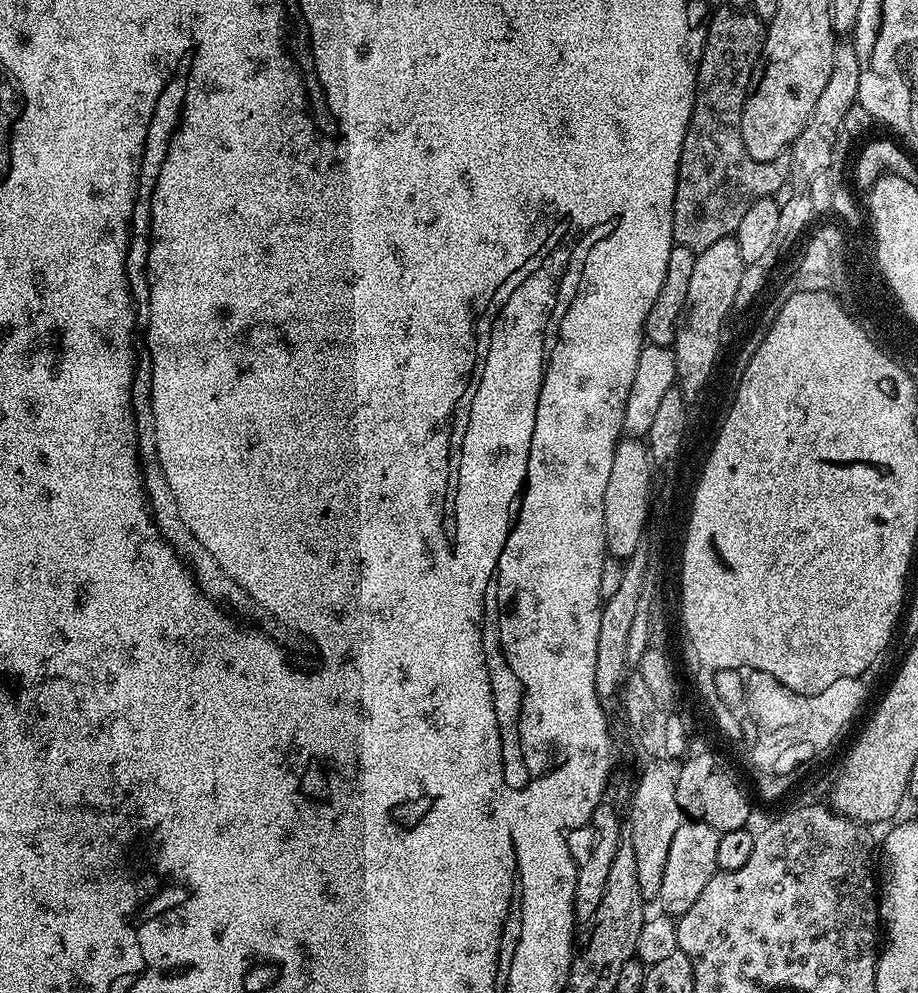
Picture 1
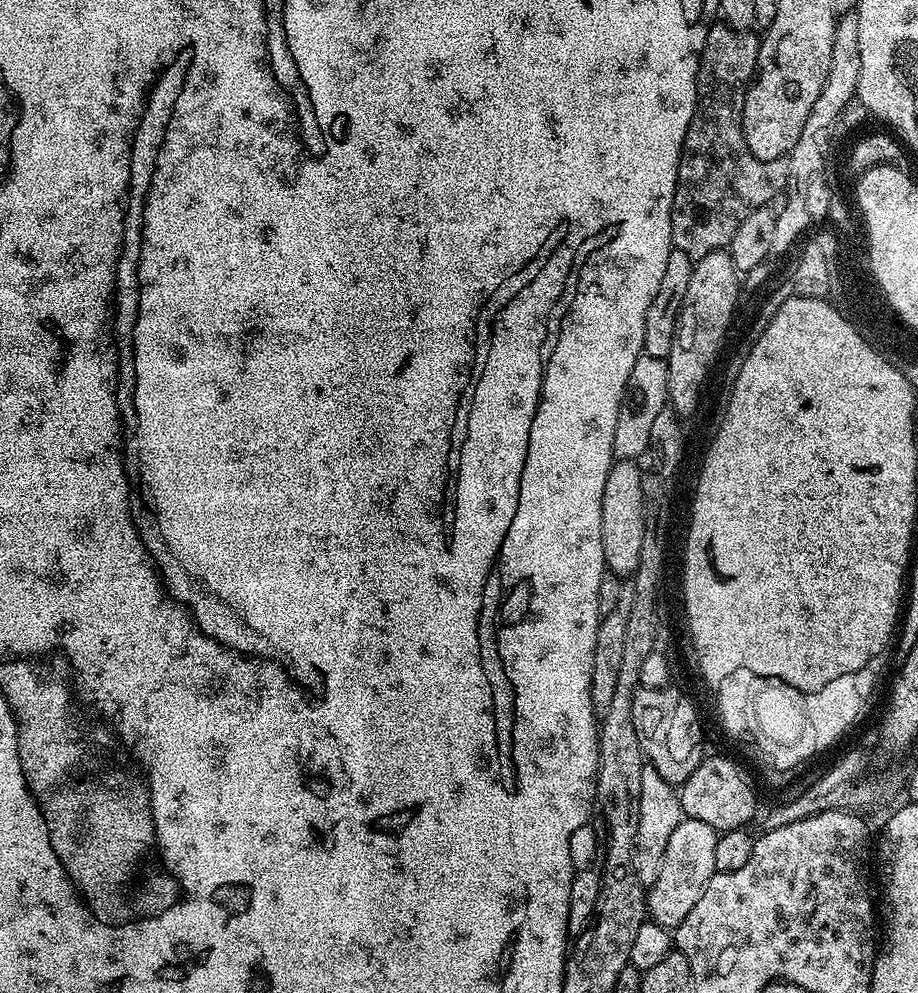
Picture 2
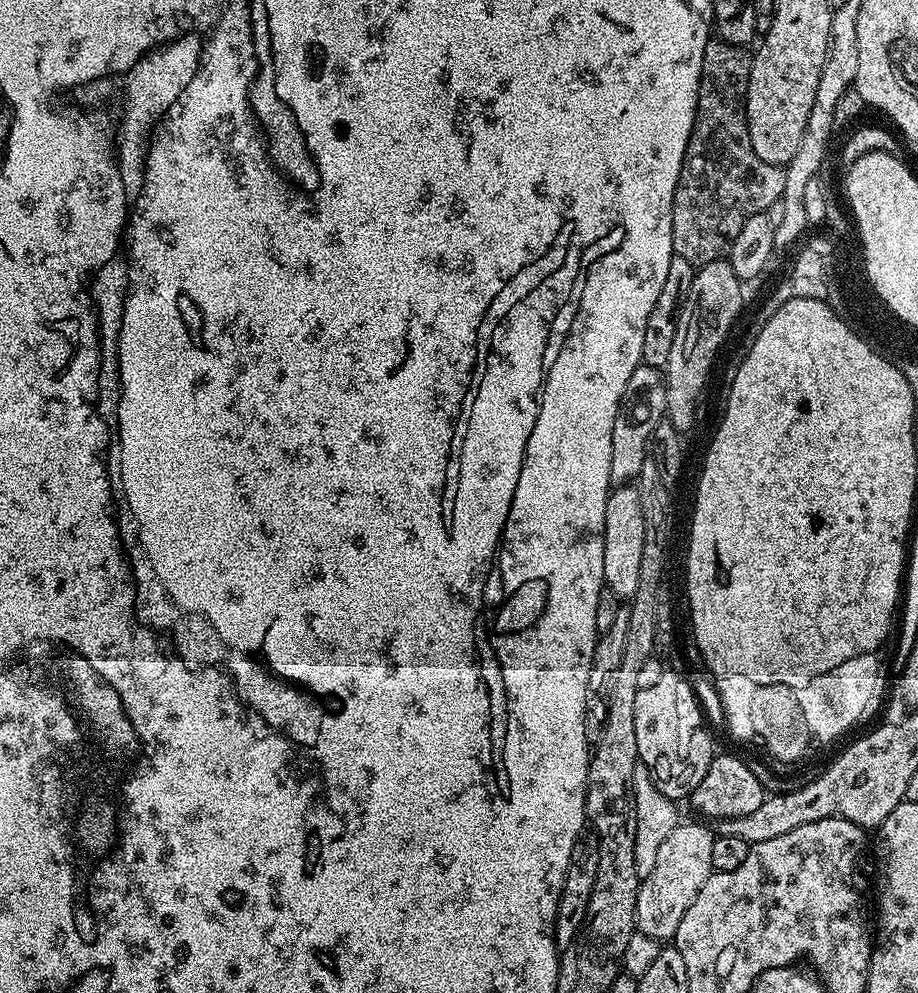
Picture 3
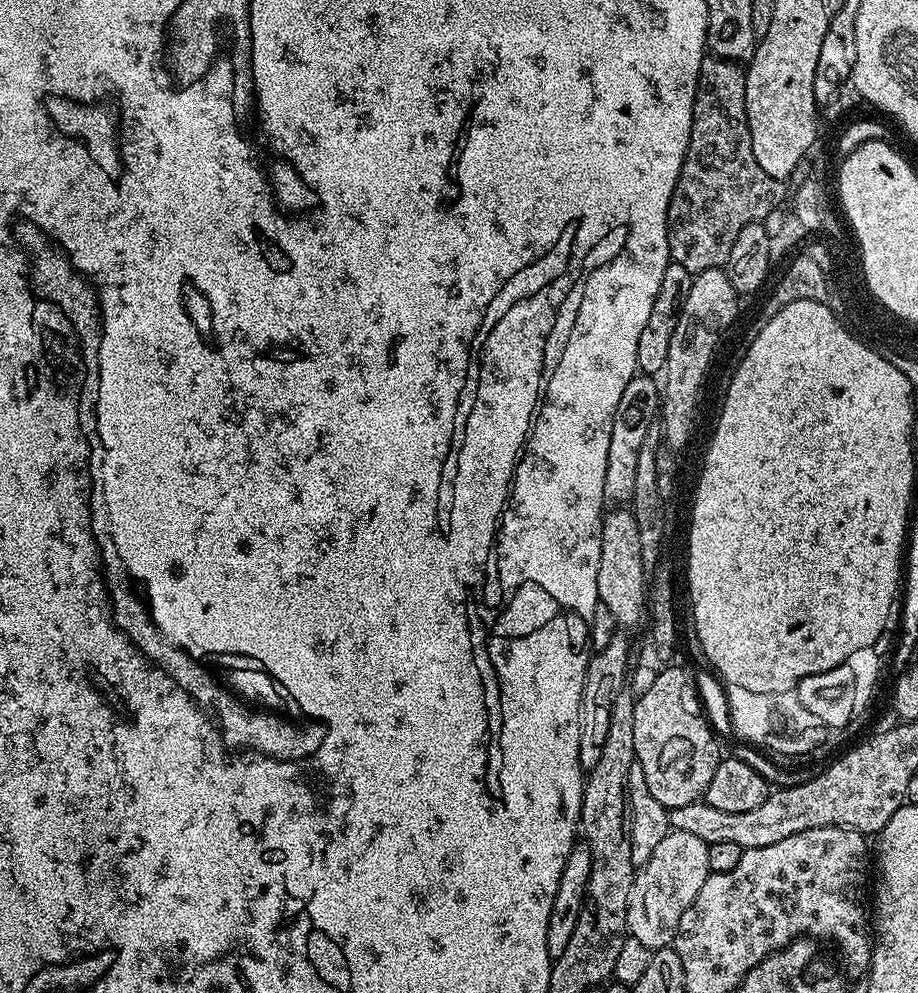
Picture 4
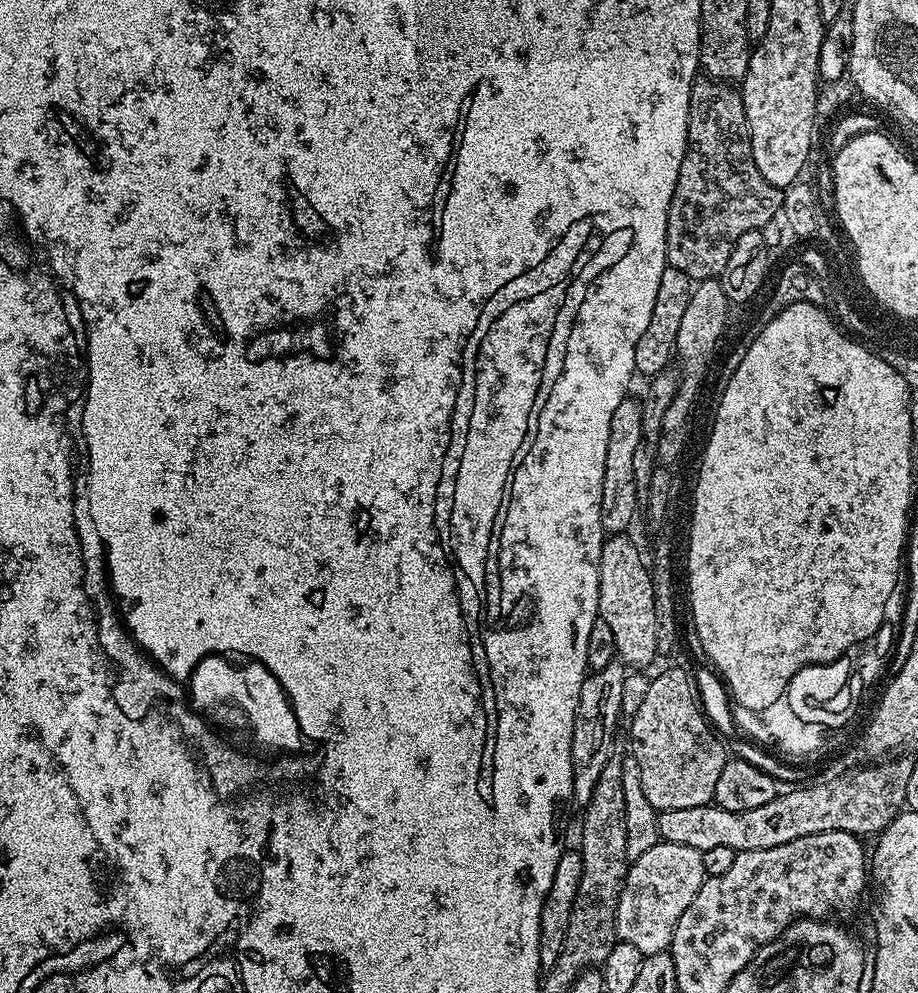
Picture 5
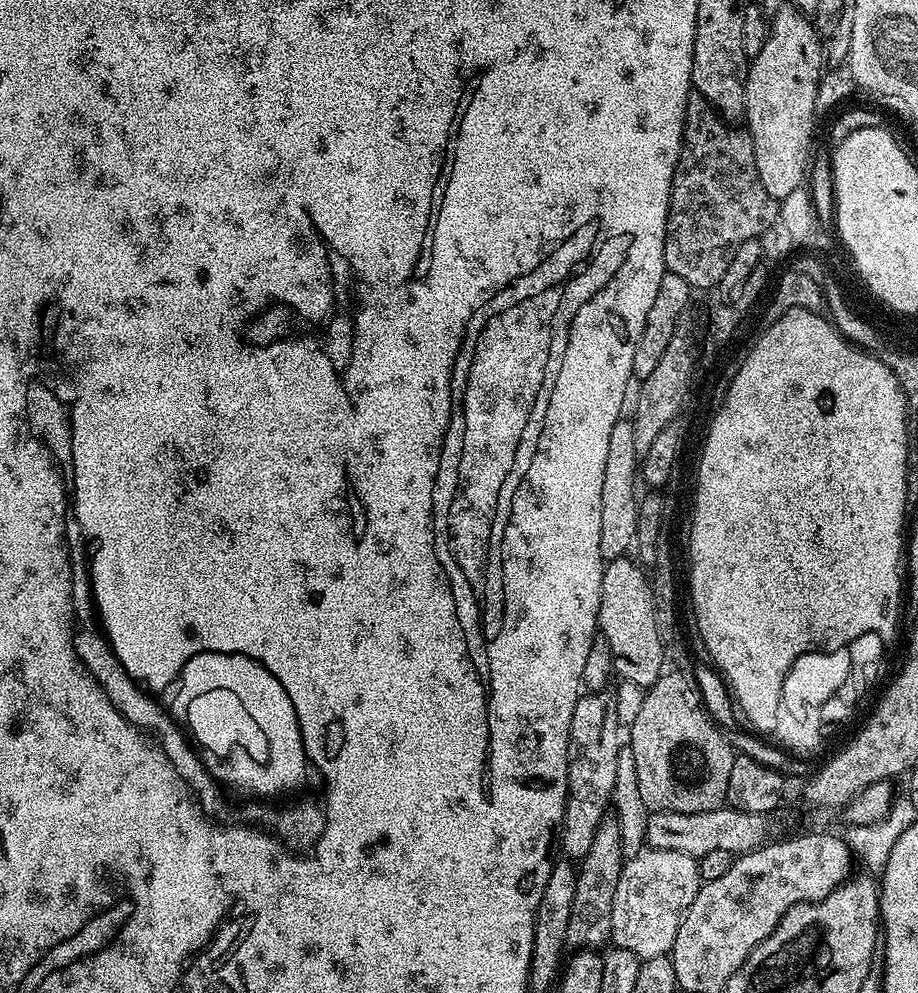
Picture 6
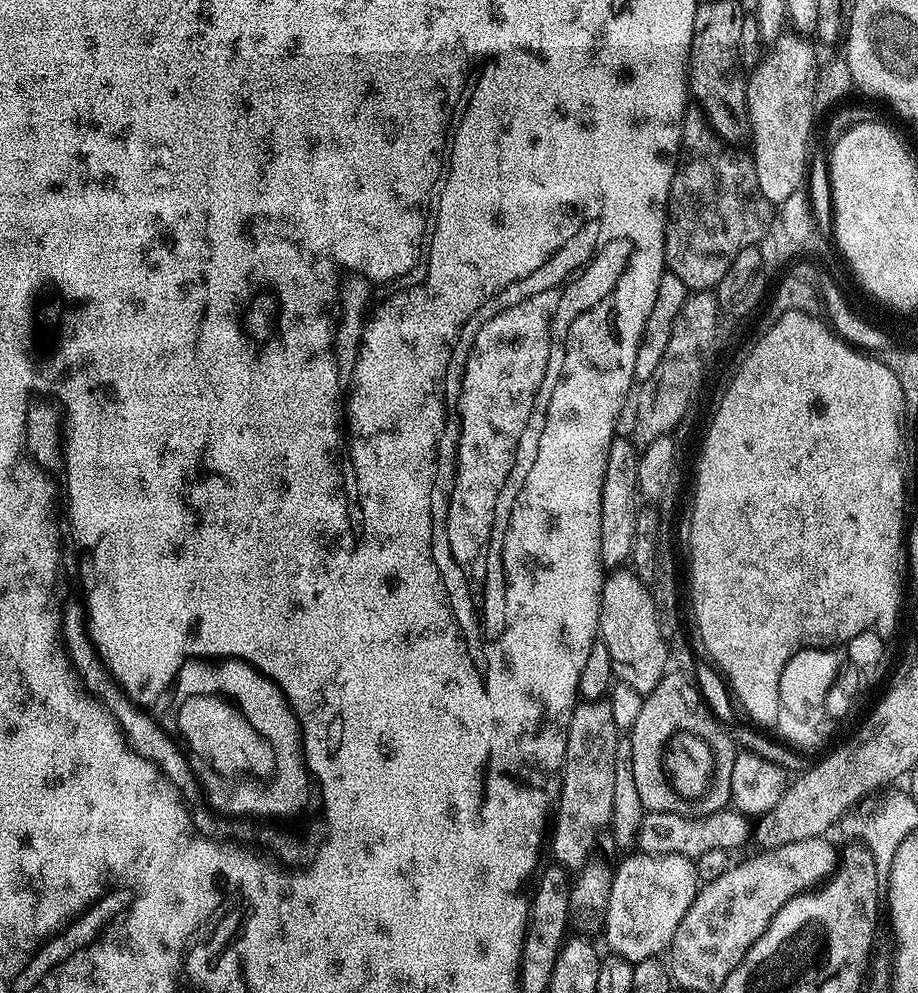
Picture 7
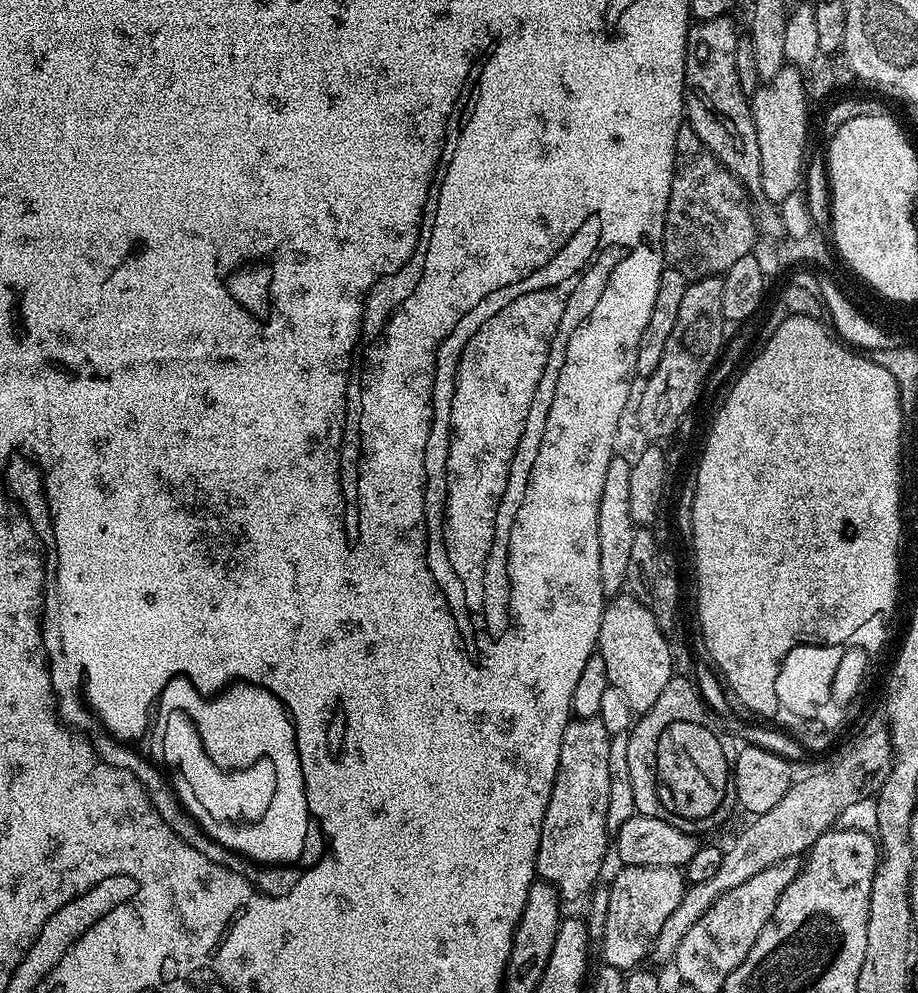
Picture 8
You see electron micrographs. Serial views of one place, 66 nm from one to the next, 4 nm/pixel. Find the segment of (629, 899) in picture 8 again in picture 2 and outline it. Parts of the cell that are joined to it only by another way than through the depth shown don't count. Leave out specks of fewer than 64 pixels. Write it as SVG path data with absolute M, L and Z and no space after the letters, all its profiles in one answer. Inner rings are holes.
M683 819L680 825L670 834L670 843L666 846L666 854L662 854L662 870L658 870L658 878L654 878L652 887L646 892L646 912L652 921L669 930L675 930L682 918L694 910L698 898L702 898L702 890L717 873L714 866L714 846L718 833L706 822Z

